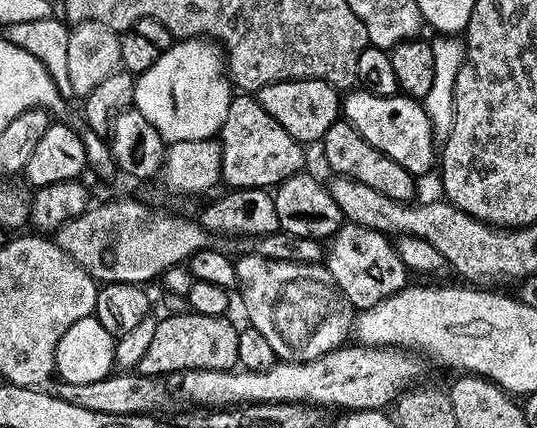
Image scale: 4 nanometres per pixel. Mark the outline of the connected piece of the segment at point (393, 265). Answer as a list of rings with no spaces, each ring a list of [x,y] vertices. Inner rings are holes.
[[[342,222],[333,238],[328,240],[327,247],[327,266],[331,277],[335,277],[339,289],[345,295],[346,303],[358,312],[377,307],[395,293],[402,291],[410,282],[411,273],[403,265],[403,261],[399,261],[394,240],[382,231]]]

